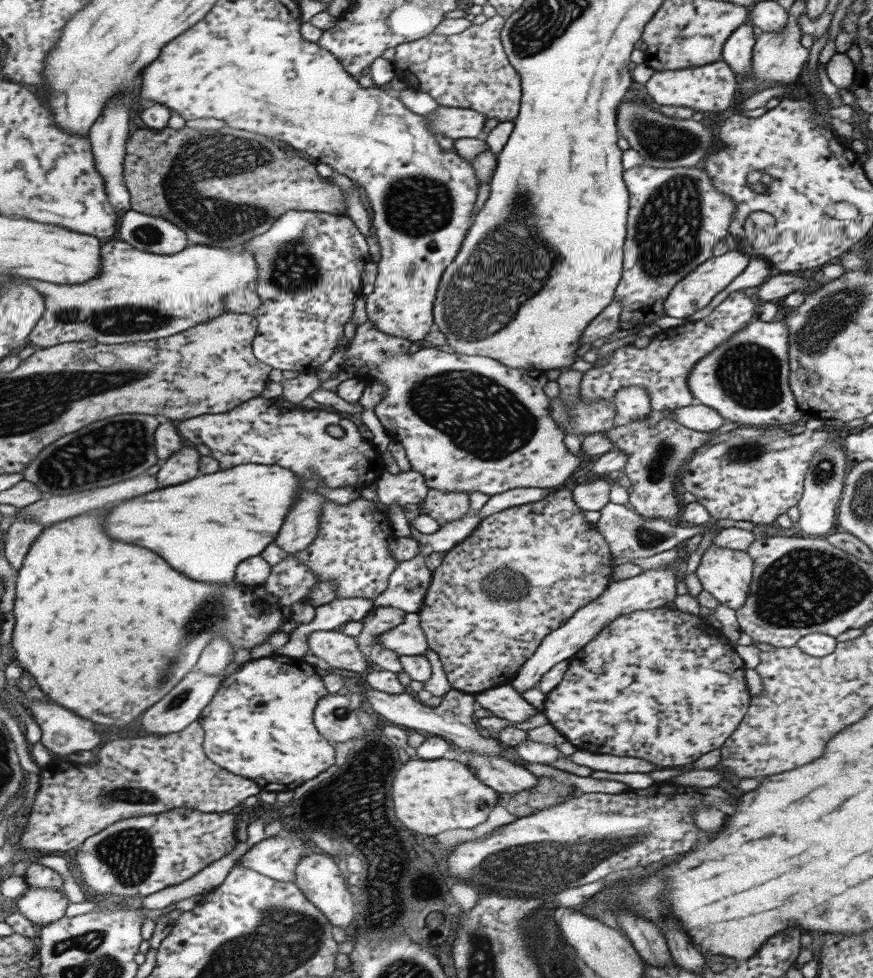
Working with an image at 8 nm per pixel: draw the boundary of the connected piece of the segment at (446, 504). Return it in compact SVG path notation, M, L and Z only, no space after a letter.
M429 489L421 510L417 510L413 515L427 515L441 525L445 522L459 520L469 512L469 494L457 491L443 493Z

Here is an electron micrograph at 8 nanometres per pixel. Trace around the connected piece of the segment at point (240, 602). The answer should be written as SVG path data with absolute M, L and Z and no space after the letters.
M105 510L99 512L91 512L91 514L81 514L63 522L57 522L53 526L43 527L41 534L33 540L33 544L22 560L22 565L17 571L15 578L15 593L13 601L13 617L14 624L9 646L15 654L18 666L29 672L35 682L39 684L41 692L45 692L45 696L49 696L53 702L57 702L63 708L69 710L77 710L73 714L77 716L85 716L87 720L95 722L95 724L103 724L103 726L117 726L123 728L129 722L133 722L145 708L149 708L153 702L157 702L163 698L187 672L194 668L201 650L215 638L215 636L224 636L226 641L236 651L238 648L247 648L250 650L254 646L261 644L268 636L277 631L283 620L288 617L287 612L278 605L275 598L269 596L263 586L245 586L243 584L229 583L226 585L211 585L204 582L193 582L189 578L185 578L183 574L177 574L175 570L171 570L157 554L141 548L141 546L133 546L127 542L117 542L111 540L105 530L103 530L103 514Z

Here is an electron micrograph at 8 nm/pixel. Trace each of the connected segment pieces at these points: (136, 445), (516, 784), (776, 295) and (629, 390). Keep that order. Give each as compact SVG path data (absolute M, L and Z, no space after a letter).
M121 414L87 424L81 430L59 437L42 448L22 470L23 480L33 484L45 496L51 497L101 488L133 478L157 463L154 430L161 421L153 415Z
M467 751L465 754L469 757L466 763L468 768L482 783L485 783L485 786L489 786L498 794L515 794L522 790L529 790L538 783L536 776L527 771L525 767L515 765L502 757L483 757L483 755L475 755L471 751Z
M781 273L758 284L755 296L757 296L760 302L779 302L784 296L795 291L803 291L807 294L815 285L816 279L807 281L792 274Z
M627 386L614 394L615 423L625 426L637 417L644 417L650 410L649 395L642 386Z

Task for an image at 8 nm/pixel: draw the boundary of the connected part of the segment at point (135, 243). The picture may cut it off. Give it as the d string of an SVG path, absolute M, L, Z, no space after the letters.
M131 209L121 216L115 237L130 247L151 254L175 254L188 246L184 230L167 218Z

